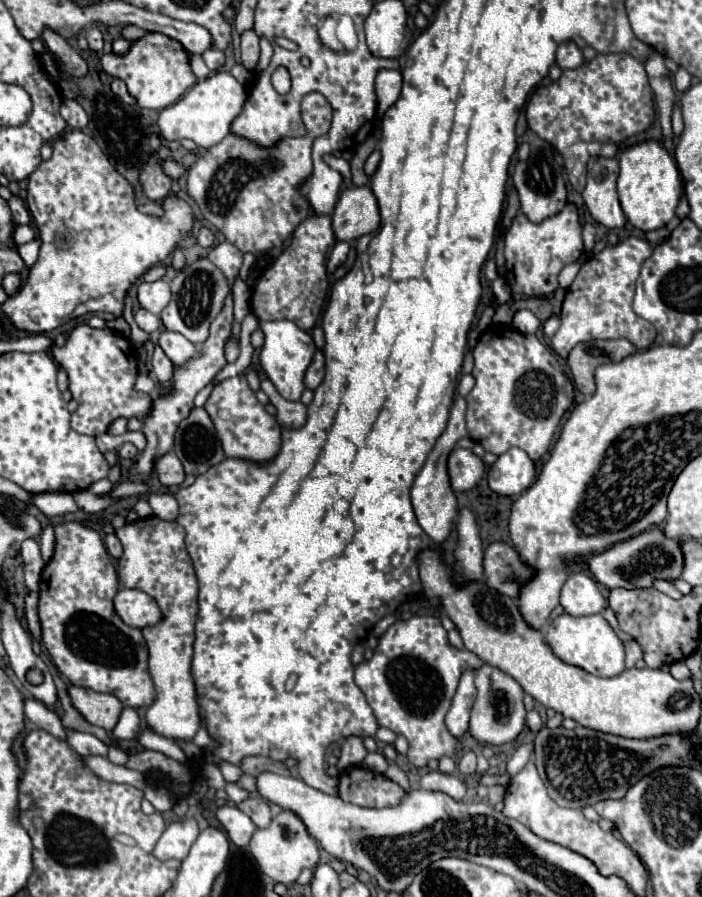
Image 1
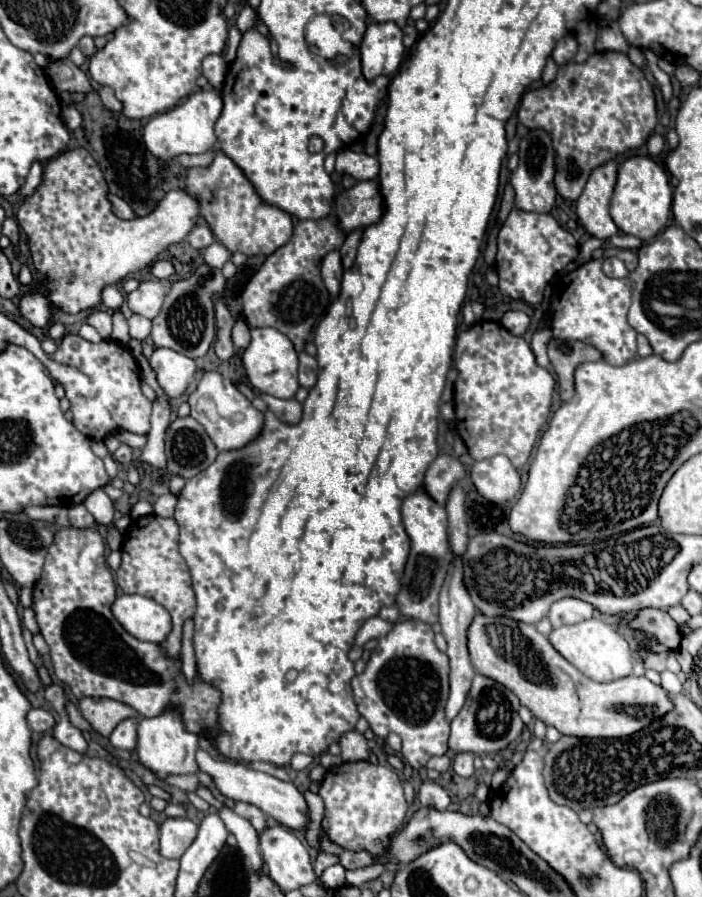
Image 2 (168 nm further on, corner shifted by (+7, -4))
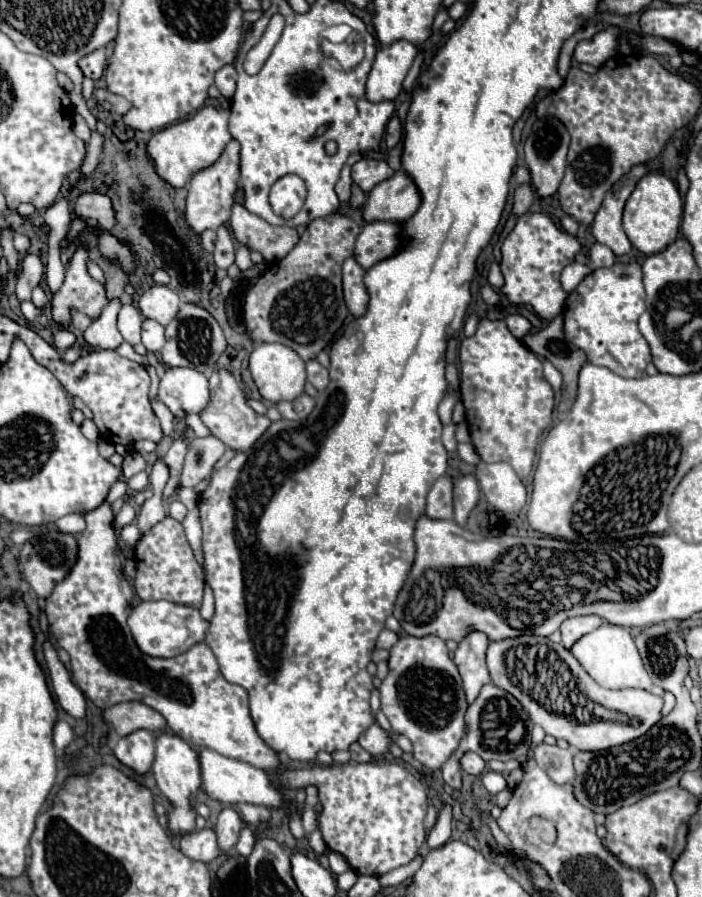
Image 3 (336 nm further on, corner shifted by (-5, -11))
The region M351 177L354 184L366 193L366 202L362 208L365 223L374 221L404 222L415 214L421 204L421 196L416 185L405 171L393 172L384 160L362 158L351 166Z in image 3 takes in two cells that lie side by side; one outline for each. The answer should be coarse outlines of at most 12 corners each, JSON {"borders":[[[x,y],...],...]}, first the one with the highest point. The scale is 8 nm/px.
{"borders":[[[362,158],[351,166],[354,184],[369,194],[394,175],[385,160]],[[399,170],[366,194],[365,223],[404,222],[420,204]]]}

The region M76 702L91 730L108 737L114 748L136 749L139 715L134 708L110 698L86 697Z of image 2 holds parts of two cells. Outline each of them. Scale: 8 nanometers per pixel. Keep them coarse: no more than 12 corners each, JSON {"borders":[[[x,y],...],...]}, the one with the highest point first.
{"borders":[[[110,698],[76,702],[91,730],[109,737],[134,708]],[[127,718],[108,740],[117,749],[135,750],[138,720]]]}

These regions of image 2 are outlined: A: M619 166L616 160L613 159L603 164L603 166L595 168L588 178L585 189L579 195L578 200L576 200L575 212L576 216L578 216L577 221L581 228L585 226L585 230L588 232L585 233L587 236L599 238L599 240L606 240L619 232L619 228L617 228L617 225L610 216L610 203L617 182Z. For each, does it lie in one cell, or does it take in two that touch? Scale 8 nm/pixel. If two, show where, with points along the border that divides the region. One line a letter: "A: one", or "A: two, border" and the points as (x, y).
A: one

